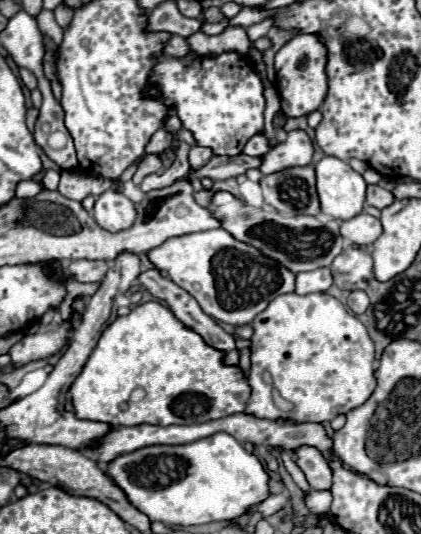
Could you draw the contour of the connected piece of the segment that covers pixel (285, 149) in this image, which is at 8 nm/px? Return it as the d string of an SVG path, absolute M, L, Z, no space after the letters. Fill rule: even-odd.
M303 130L289 132L285 142L271 148L263 156L263 164L259 170L261 174L267 176L293 166L307 166L311 162L311 156L313 156L313 142L309 140L309 136Z

